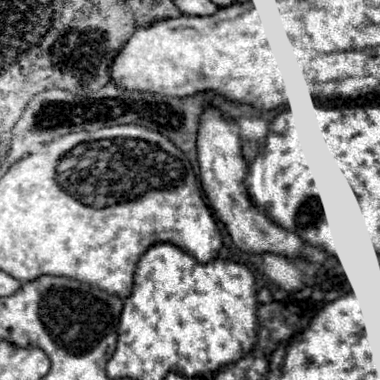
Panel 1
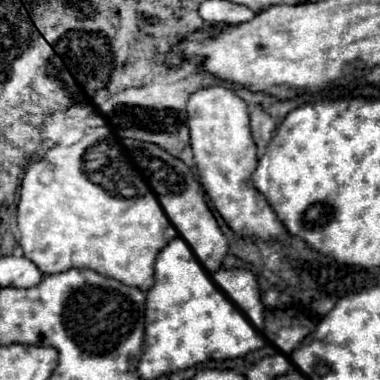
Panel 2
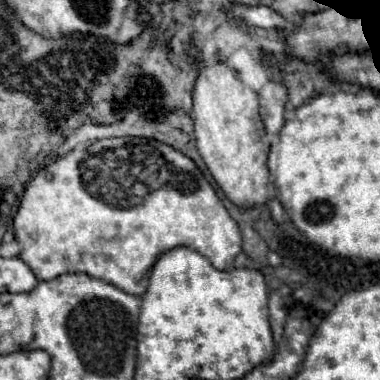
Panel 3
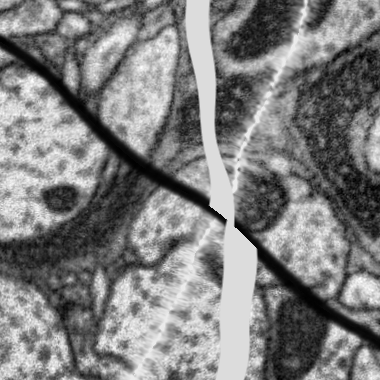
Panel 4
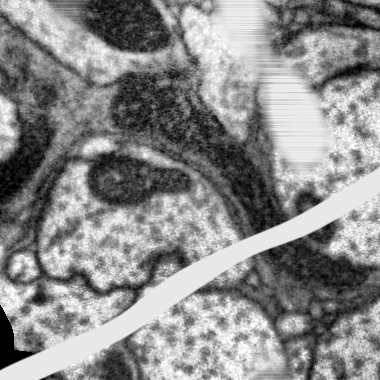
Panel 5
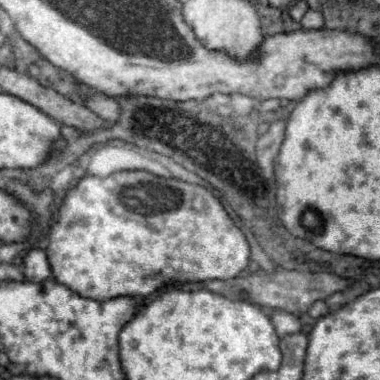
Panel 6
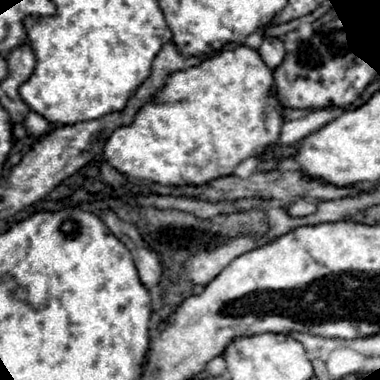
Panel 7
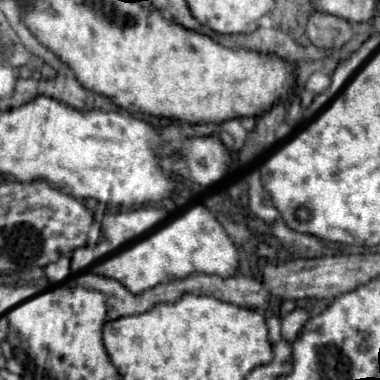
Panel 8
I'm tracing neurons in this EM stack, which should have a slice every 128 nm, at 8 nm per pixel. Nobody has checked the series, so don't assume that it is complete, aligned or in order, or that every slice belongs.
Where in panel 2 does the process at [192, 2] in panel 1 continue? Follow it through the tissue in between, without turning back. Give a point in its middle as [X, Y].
[218, 11]

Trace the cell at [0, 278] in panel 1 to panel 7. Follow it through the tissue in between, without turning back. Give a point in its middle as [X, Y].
[271, 52]

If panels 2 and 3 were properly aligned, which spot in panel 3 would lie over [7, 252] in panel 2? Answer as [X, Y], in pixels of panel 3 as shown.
[0, 258]

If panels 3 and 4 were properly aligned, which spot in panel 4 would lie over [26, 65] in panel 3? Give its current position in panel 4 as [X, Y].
[354, 75]

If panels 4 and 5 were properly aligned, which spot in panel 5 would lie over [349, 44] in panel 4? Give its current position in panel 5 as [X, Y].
[29, 26]

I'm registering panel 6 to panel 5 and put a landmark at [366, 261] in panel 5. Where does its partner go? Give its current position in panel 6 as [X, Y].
[361, 251]

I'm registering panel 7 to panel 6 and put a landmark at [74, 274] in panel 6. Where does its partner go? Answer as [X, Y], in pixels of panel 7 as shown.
[241, 56]

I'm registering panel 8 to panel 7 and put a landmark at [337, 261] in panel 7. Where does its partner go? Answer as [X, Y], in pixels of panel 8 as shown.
[111, 57]

